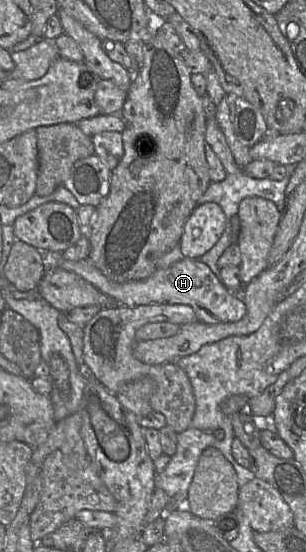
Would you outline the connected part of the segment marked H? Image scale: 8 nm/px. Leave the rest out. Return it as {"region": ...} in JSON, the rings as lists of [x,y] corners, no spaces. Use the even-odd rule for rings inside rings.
{"region":[[[47,254],[48,266],[57,266],[73,272],[92,284],[101,293],[113,299],[117,305],[137,307],[149,304],[180,304],[190,306],[197,321],[206,324],[237,322],[246,314],[241,290],[233,292],[226,288],[212,270],[198,259],[183,258],[167,268],[156,269],[147,279],[116,283],[110,281],[89,258],[79,261],[64,259],[61,254]]]}

